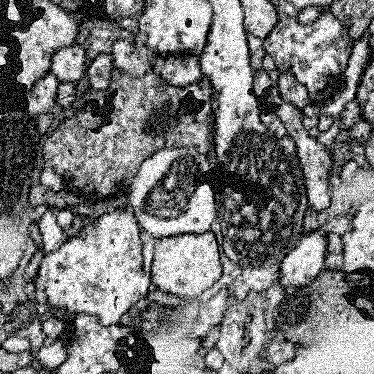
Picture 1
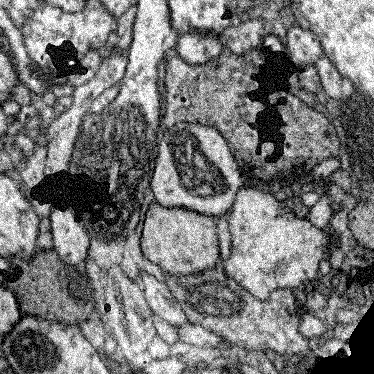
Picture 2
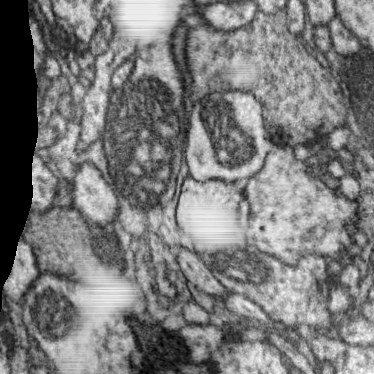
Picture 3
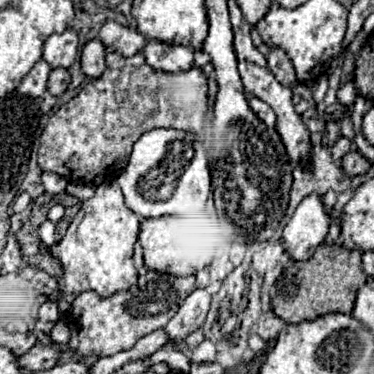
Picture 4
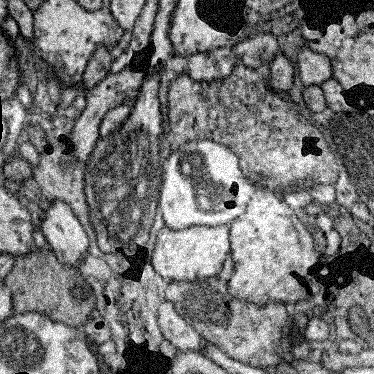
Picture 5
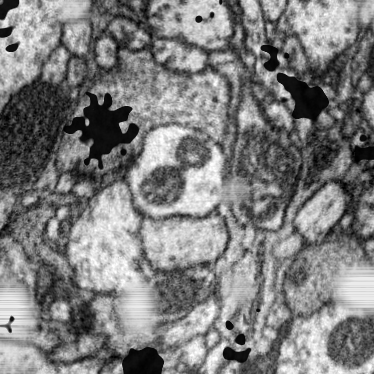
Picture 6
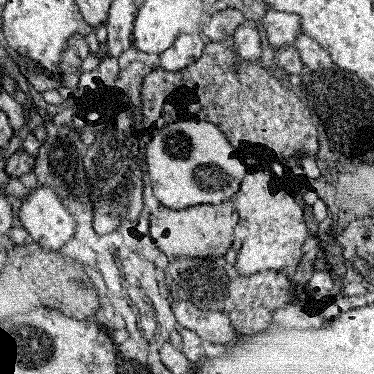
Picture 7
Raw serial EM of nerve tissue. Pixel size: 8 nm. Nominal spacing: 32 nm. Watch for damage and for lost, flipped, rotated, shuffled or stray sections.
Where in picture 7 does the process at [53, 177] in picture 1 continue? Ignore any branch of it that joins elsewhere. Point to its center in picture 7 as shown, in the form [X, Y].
[310, 166]

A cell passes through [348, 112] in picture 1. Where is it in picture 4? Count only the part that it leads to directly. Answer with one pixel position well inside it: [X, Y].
[346, 94]

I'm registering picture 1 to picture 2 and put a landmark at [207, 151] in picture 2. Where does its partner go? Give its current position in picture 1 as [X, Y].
[161, 173]

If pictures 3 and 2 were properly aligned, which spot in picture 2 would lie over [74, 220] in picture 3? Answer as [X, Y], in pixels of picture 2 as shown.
[52, 261]

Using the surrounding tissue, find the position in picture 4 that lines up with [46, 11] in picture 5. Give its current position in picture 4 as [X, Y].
[336, 8]

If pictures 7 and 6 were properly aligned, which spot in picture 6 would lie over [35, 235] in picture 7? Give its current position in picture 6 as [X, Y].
[332, 223]

